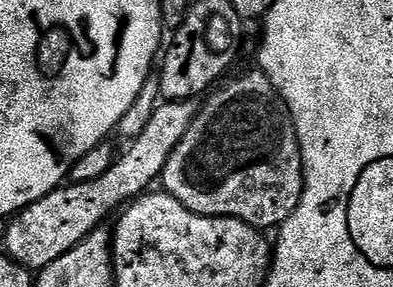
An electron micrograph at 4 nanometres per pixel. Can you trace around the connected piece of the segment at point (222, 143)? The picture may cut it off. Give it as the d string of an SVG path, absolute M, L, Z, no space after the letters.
M252 69L252 74L243 74L240 78L232 80L228 86L223 86L204 106L198 107L195 118L191 121L191 127L177 144L177 148L169 156L161 175L161 186L168 194L172 194L185 208L189 208L194 214L205 214L208 218L236 218L245 224L254 226L260 232L274 231L283 225L283 221L297 208L297 204L303 195L303 153L299 150L299 137L295 131L295 125L291 119L289 108L284 104L283 97L273 88L273 84L263 75L262 70Z

